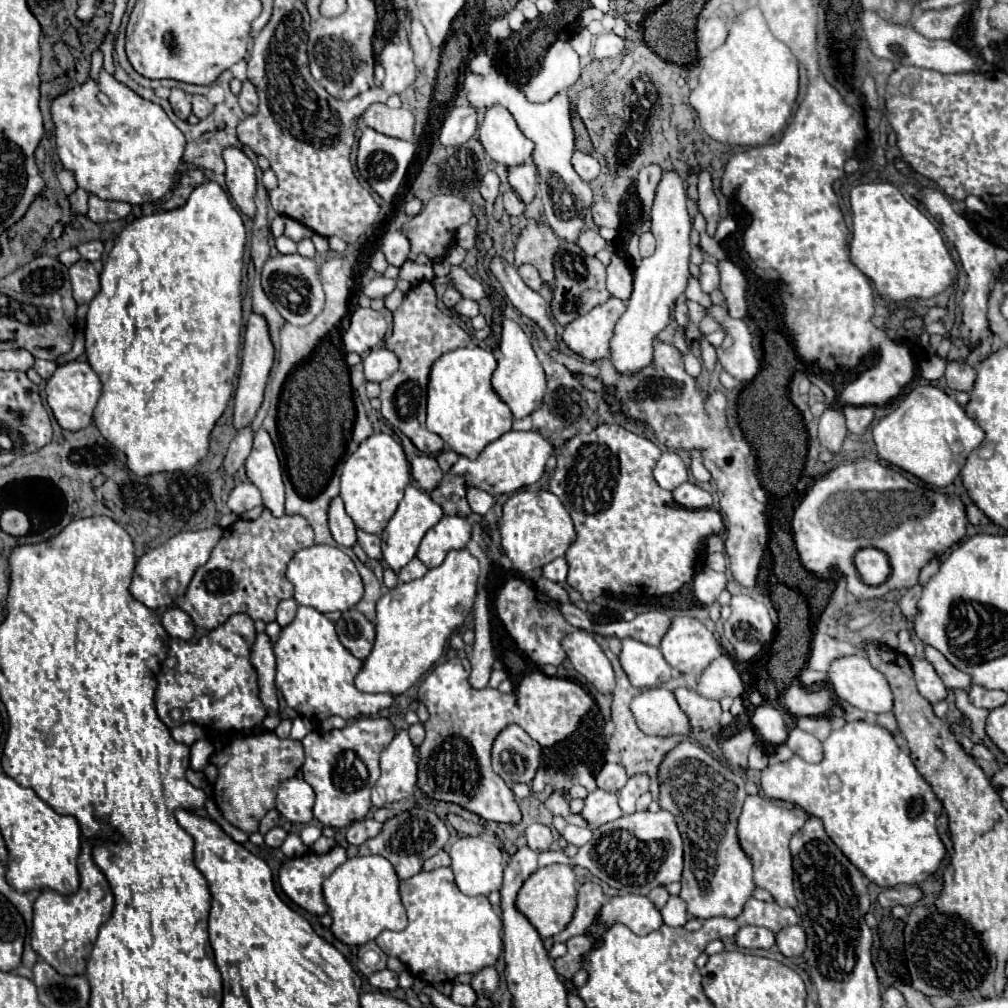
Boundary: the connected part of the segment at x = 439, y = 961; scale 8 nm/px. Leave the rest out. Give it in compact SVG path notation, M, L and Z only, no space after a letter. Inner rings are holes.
M450 867L420 871L400 881L400 897L408 913L408 927L404 931L382 931L376 943L386 955L398 957L414 977L436 985L496 963L502 951L502 921L484 895L470 897L456 887Z

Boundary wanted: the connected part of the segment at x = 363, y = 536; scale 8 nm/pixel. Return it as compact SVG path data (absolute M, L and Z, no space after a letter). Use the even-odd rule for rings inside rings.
M358 529L356 533L358 533L358 543L362 545L364 553L368 557L372 557L372 559L382 559L382 553L380 553L380 543L382 541L380 541L380 537L378 535L370 535L370 533L362 531L362 529Z

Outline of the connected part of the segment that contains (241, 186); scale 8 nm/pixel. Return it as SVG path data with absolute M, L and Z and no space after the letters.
M224 147L222 151L226 163L226 189L236 203L236 207L254 217L254 193L256 193L256 167L240 147Z

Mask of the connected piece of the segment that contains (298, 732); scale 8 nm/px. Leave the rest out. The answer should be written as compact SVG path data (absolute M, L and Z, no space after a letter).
M298 715L294 721L292 721L292 733L290 733L290 737L292 739L304 739L310 731L312 731L312 721L308 719L308 717L302 717L302 715Z

